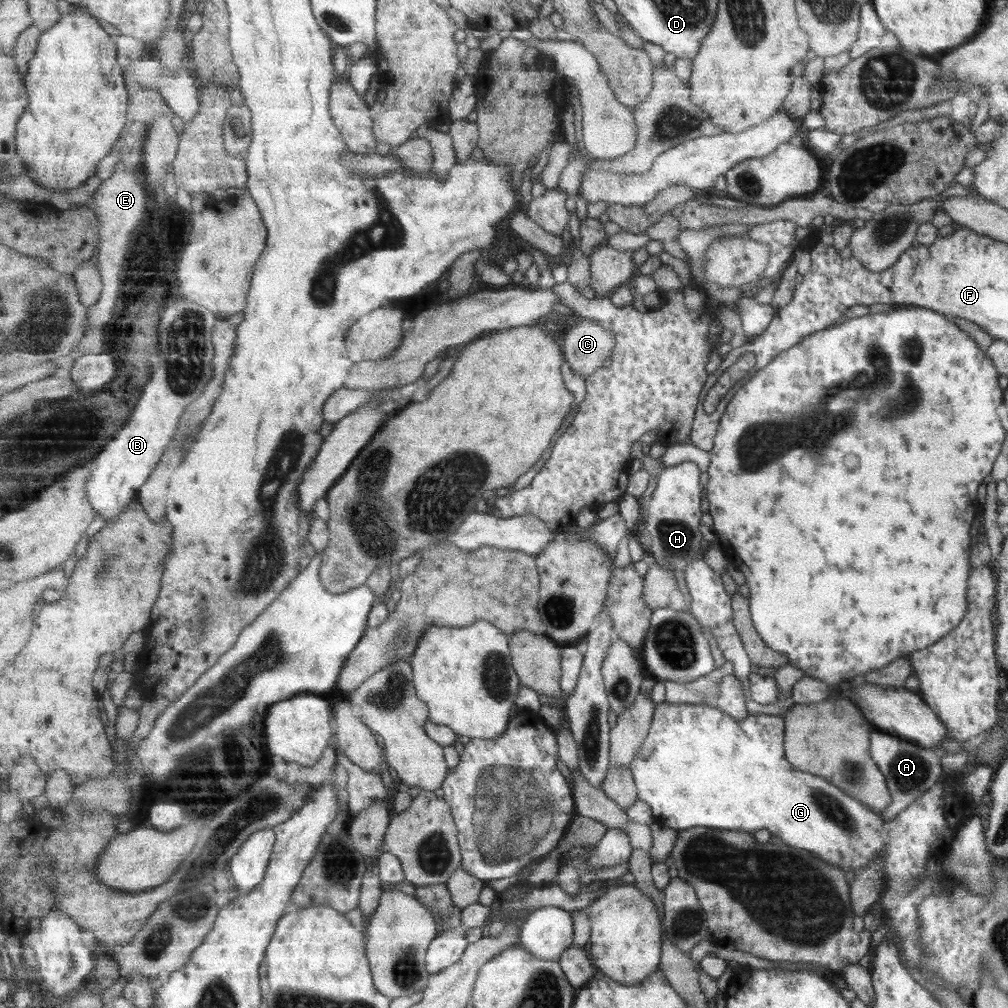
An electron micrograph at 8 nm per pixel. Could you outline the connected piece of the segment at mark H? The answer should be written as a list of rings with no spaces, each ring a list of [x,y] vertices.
[[[693,462],[665,467],[658,477],[658,485],[648,505],[646,530],[651,538],[649,559],[671,570],[685,572],[687,565],[695,560],[701,548],[699,534],[699,470]]]

